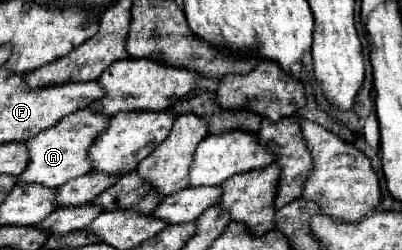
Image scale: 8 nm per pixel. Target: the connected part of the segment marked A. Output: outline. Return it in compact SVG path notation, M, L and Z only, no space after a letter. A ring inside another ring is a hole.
M78 109L76 113L60 119L54 127L42 131L40 135L32 137L26 141L28 149L28 165L26 169L16 177L16 183L28 185L28 183L38 183L46 185L50 189L58 189L70 179L76 179L80 175L90 173L92 165L88 161L88 147L92 141L98 137L108 127L108 117L100 115L94 109Z

